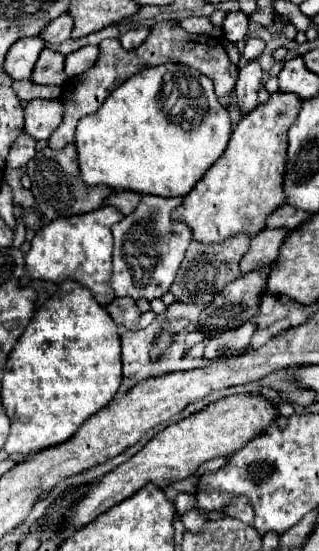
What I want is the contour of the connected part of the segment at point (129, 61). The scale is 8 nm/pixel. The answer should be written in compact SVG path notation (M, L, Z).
M164 20L164 22L158 22L156 26L152 26L148 38L134 50L124 50L118 38L102 40L100 56L98 56L96 64L86 74L80 74L78 78L68 80L62 86L62 102L66 106L66 114L64 114L64 122L52 132L52 136L48 140L50 148L58 150L58 148L64 148L66 144L70 144L74 140L74 130L76 130L78 120L96 112L102 106L102 102L106 100L106 96L112 90L116 90L122 82L126 82L130 76L134 76L136 72L140 72L144 68L160 66L160 64L168 64L168 62L198 68L198 72L202 72L204 76L208 76L214 82L214 90L216 90L220 104L228 106L230 92L234 90L234 84L236 84L238 68L228 60L224 46L212 38L188 34L180 24L176 24L176 20Z

